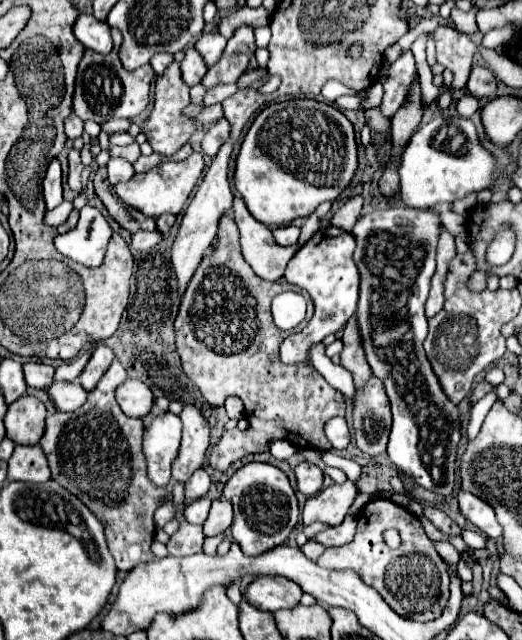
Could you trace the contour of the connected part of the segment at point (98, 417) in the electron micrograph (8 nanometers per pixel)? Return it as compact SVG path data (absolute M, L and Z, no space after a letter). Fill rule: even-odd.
M115 359L81 409L73 413L55 411L47 417L45 435L39 443L49 459L51 477L77 495L105 525L109 551L119 571L131 571L135 565L153 559L153 513L167 497L167 489L147 477L143 421L125 417L115 401L115 389L127 379L125 367Z

